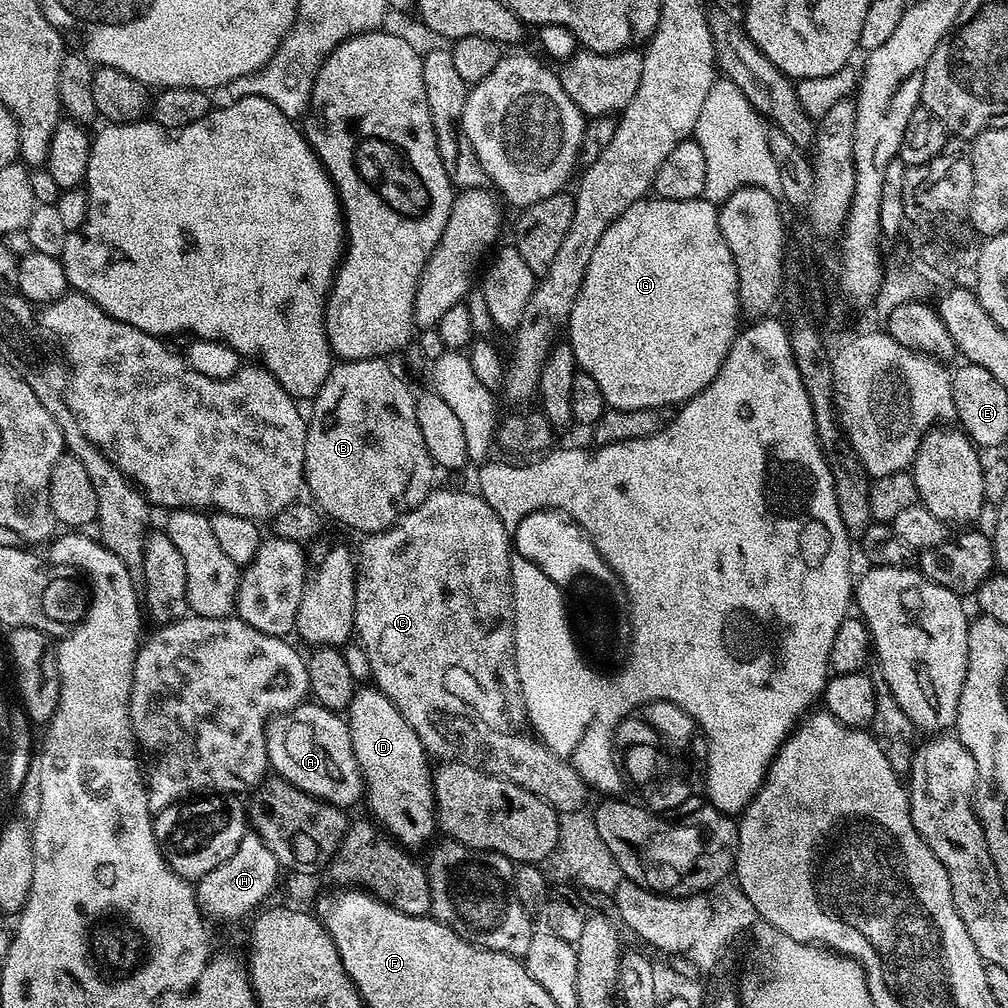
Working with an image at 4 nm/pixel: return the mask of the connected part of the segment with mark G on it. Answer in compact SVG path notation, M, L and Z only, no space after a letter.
M645 198L628 207L608 227L606 234L602 234L602 238L598 238L598 246L594 246L590 266L586 266L584 281L578 290L574 310L566 325L566 340L574 350L574 358L579 371L590 374L590 378L594 378L594 382L598 382L598 390L602 390L602 398L607 407L618 410L672 408L683 405L699 392L704 391L708 384L714 382L722 362L728 357L730 346L736 341L738 329L741 327L740 320L742 321L742 313L738 298L738 274L734 266L734 258L730 254L730 246L726 246L720 233L720 213L717 205L703 198L699 200Z

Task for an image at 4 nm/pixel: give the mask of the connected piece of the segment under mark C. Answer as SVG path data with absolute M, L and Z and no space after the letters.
M437 487L429 492L427 498L417 508L412 508L409 512L404 513L385 532L371 533L365 539L368 541L361 546L360 552L358 548L354 632L358 637L358 642L364 647L366 654L370 658L370 670L372 671L372 680L375 687L379 688L382 694L386 694L386 698L390 698L390 702L394 702L394 706L398 706L402 718L406 718L406 722L410 722L414 734L418 734L425 752L433 757L444 755L444 757L447 757L449 755L447 752L453 748L454 751L462 753L463 759L467 761L472 757L472 750L474 750L474 744L476 744L474 738L472 738L474 730L472 730L470 720L468 720L470 706L474 704L472 708L478 712L476 706L480 706L482 700L476 700L476 698L478 696L488 698L488 686L492 684L490 682L492 672L486 672L486 668L498 668L500 664L504 666L508 660L516 660L514 651L514 609L512 607L512 593L514 591L512 560L514 552L510 547L509 529L504 527L495 508L491 508L484 501L483 496L475 491L472 491L473 493L455 492L452 488L439 488Z

